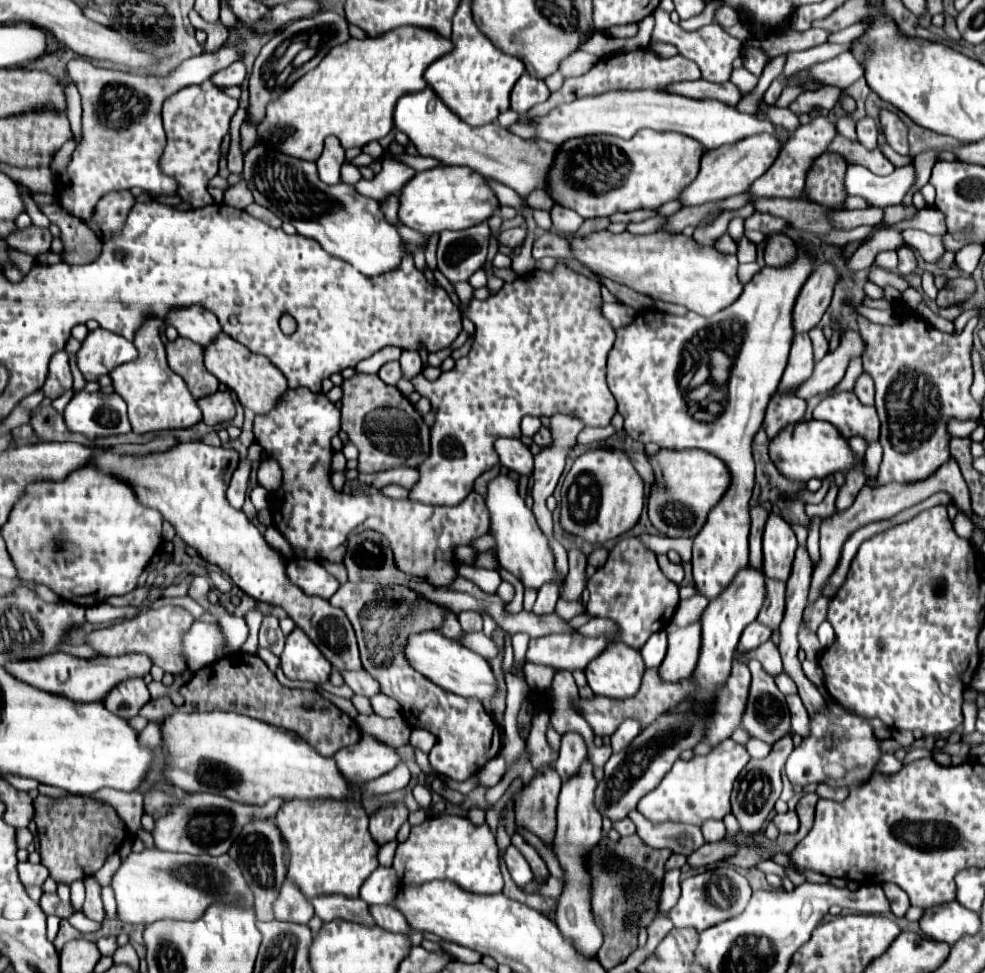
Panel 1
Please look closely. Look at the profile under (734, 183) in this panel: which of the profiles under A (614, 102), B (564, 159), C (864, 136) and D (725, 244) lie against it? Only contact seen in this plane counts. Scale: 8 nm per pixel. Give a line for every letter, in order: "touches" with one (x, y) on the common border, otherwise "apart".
A: touches (746, 138)
B: touches (694, 176)
C: apart
D: apart

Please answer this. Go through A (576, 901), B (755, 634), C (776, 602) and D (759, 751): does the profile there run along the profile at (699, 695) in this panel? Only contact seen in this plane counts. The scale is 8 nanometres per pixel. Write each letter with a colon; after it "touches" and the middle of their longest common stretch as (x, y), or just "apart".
A: touches (594, 801)
B: touches (742, 632)
C: touches (763, 599)
D: apart

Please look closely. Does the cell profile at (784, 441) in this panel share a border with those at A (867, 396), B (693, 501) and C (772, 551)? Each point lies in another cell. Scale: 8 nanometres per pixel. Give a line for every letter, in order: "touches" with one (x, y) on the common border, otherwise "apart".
A: apart
B: apart
C: apart

